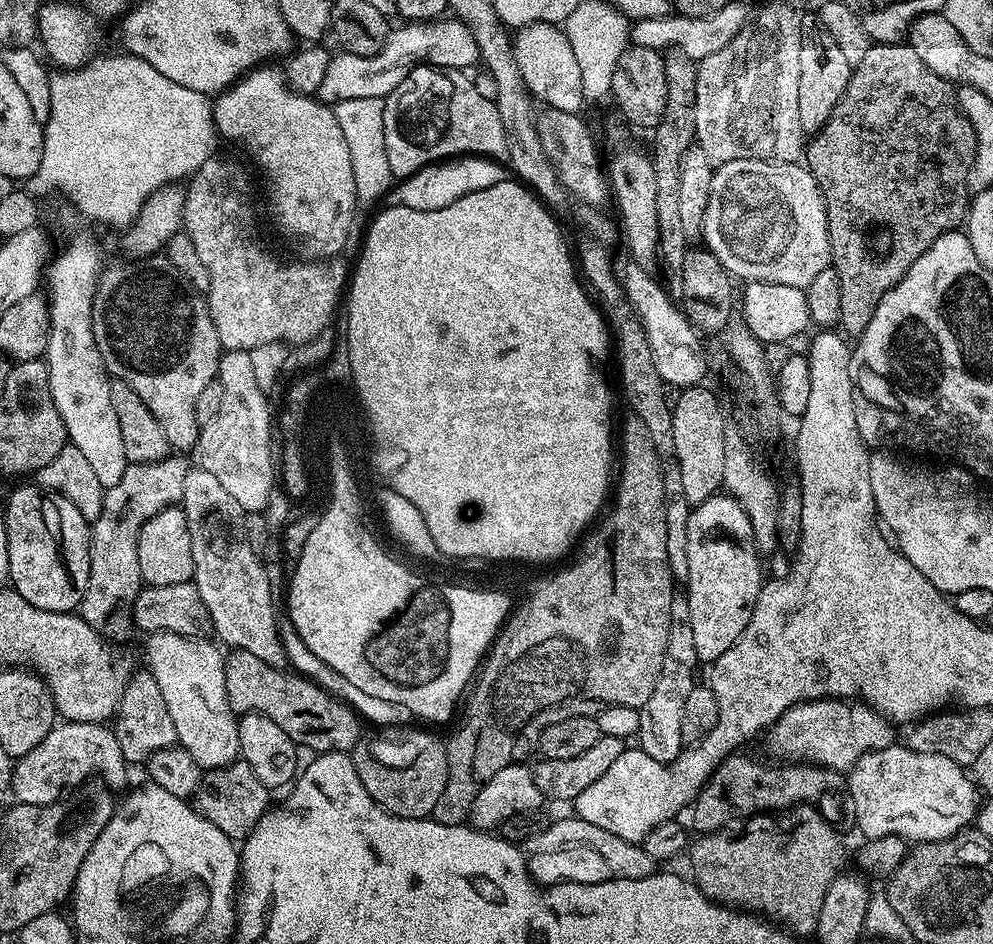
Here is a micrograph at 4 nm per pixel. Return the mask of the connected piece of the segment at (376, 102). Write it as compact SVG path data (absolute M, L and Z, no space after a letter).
M350 98L335 105L338 126L346 137L350 150L350 166L354 166L354 186L357 201L383 201L394 184L390 161L386 158L386 138L384 137L384 101L378 98Z

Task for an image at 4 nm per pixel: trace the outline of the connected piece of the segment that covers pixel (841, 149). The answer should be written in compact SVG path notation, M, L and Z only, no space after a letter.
M907 42L869 43L866 54L862 54L862 58L852 69L852 77L838 102L838 106L834 106L834 112L830 114L828 121L806 144L806 167L816 179L816 184L820 188L826 206L830 254L832 255L830 266L838 274L838 286L842 286L842 310L839 327L849 337L858 338L864 333L878 302L904 277L906 270L910 270L910 266L914 266L917 258L941 234L959 229L965 223L970 203L972 163L975 157L976 135L974 134L974 126L970 126L970 122L956 105L956 88L949 81L934 74L934 70L930 70L930 66L926 66L926 62L922 62L922 58L918 58L918 54L914 54L914 50Z

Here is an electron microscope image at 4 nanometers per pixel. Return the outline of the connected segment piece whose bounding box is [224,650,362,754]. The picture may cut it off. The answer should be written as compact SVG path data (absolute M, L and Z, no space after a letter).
M239 650L227 653L224 669L226 670L226 694L232 709L238 714L264 712L266 718L274 718L274 722L278 722L278 726L282 726L282 730L286 730L286 734L290 734L292 741L301 749L309 748L312 754L322 752L351 753L356 743L360 741L362 720L356 709L350 704L345 704L343 700L337 700L325 688L319 688L313 680L308 680L299 674L287 676L287 671L262 662L262 658L254 658L254 654Z

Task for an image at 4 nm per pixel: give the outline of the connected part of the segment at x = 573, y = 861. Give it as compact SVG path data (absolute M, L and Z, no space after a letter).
M579 818L553 819L542 834L524 841L522 851L528 861L528 873L540 886L553 884L597 884L607 880L637 880L657 871L658 861L650 856L643 844L626 842L610 830L590 826Z

